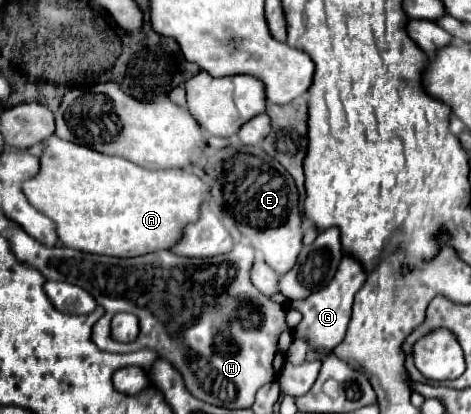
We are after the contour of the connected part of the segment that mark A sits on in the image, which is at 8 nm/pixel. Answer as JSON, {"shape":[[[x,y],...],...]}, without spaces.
{"shape":[[[52,135],[46,139],[42,149],[40,171],[32,177],[32,181],[24,181],[20,189],[32,207],[56,223],[56,235],[66,247],[110,257],[138,257],[152,251],[170,249],[180,237],[182,227],[198,219],[208,185],[192,172],[191,167],[144,169],[122,157],[102,155],[90,147],[82,147]]]}

